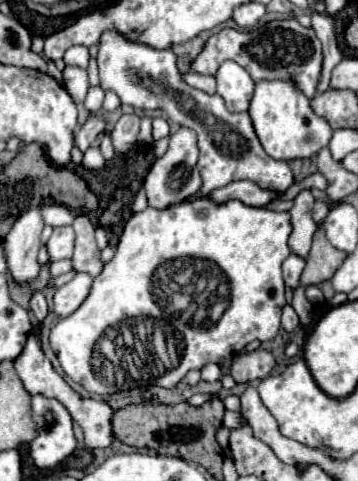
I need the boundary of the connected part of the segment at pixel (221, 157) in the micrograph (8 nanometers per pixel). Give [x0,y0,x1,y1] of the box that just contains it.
[98,31,294,195]

